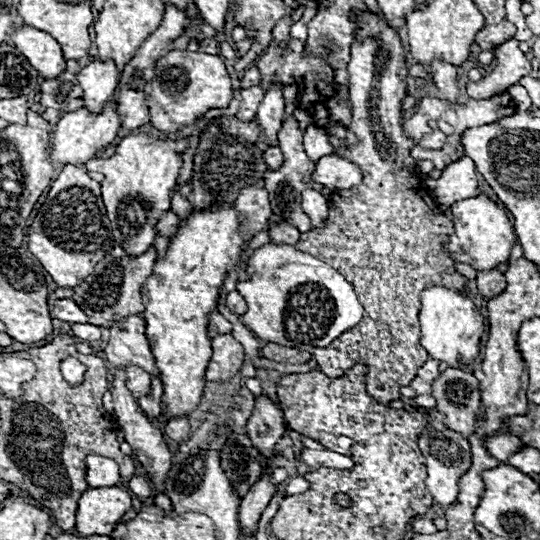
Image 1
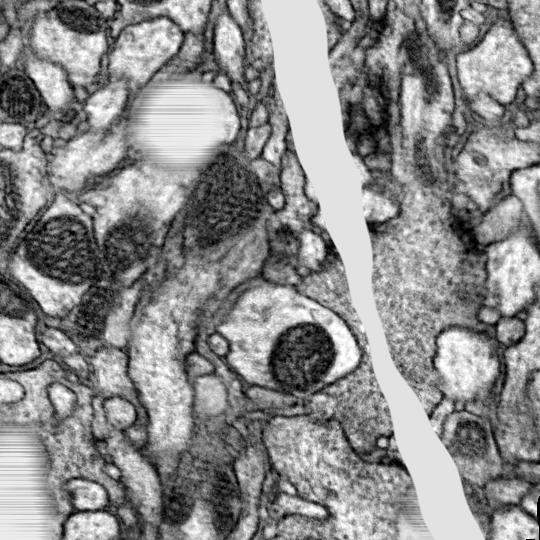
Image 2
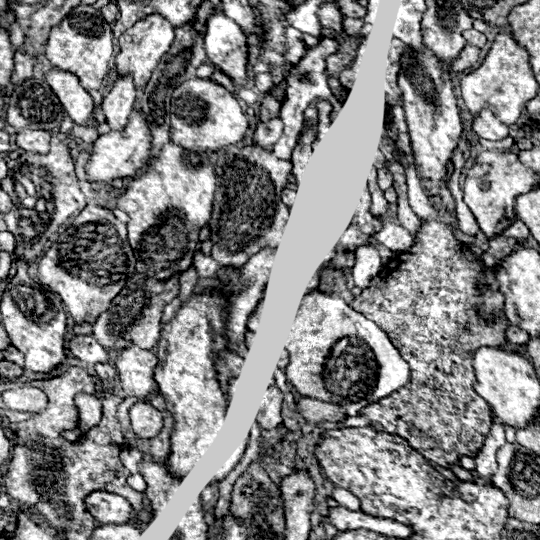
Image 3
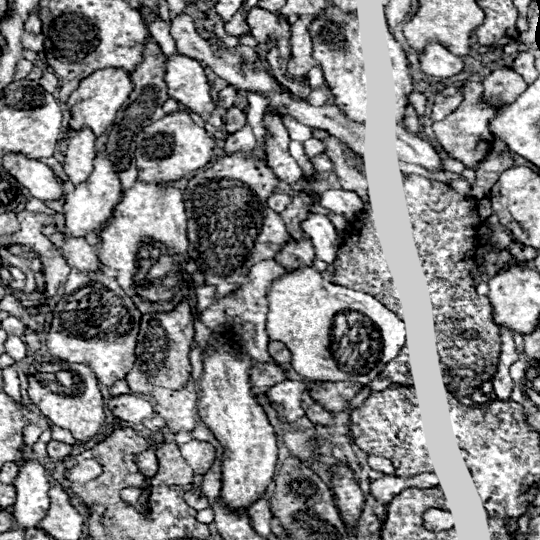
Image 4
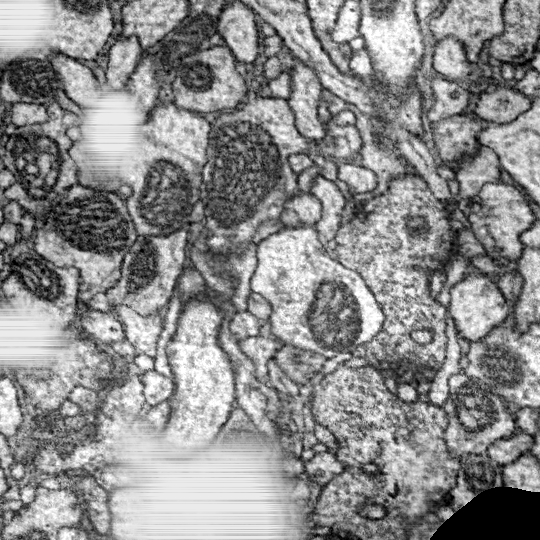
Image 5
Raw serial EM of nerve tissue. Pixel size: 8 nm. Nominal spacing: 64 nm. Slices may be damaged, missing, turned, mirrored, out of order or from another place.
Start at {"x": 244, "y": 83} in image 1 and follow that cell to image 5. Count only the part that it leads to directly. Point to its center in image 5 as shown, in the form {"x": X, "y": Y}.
{"x": 272, "y": 68}

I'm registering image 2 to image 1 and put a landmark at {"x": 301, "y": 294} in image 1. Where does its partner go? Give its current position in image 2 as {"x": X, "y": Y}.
{"x": 293, "y": 337}

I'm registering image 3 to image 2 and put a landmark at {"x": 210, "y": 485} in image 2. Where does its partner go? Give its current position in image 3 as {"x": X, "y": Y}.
{"x": 252, "y": 503}

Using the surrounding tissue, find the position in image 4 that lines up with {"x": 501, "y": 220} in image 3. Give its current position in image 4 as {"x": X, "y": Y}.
{"x": 481, "y": 148}

